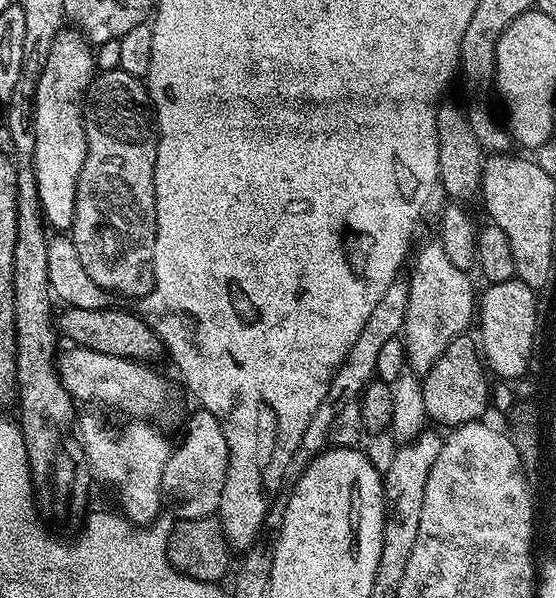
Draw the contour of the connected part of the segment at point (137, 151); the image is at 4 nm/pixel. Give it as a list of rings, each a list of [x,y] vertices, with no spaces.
[[[123,70],[100,71],[92,79],[87,87],[87,93],[83,97],[83,128],[87,138],[87,152],[85,153],[85,165],[81,165],[81,173],[77,181],[77,197],[75,198],[75,216],[71,222],[69,232],[70,239],[75,243],[78,256],[85,267],[89,277],[96,285],[103,287],[110,293],[120,291],[123,295],[136,295],[142,297],[153,289],[153,245],[157,237],[157,209],[155,208],[155,190],[153,189],[153,173],[155,172],[155,158],[157,157],[157,128],[155,126],[155,113],[151,105],[151,98],[147,92],[144,80],[135,78]]]

